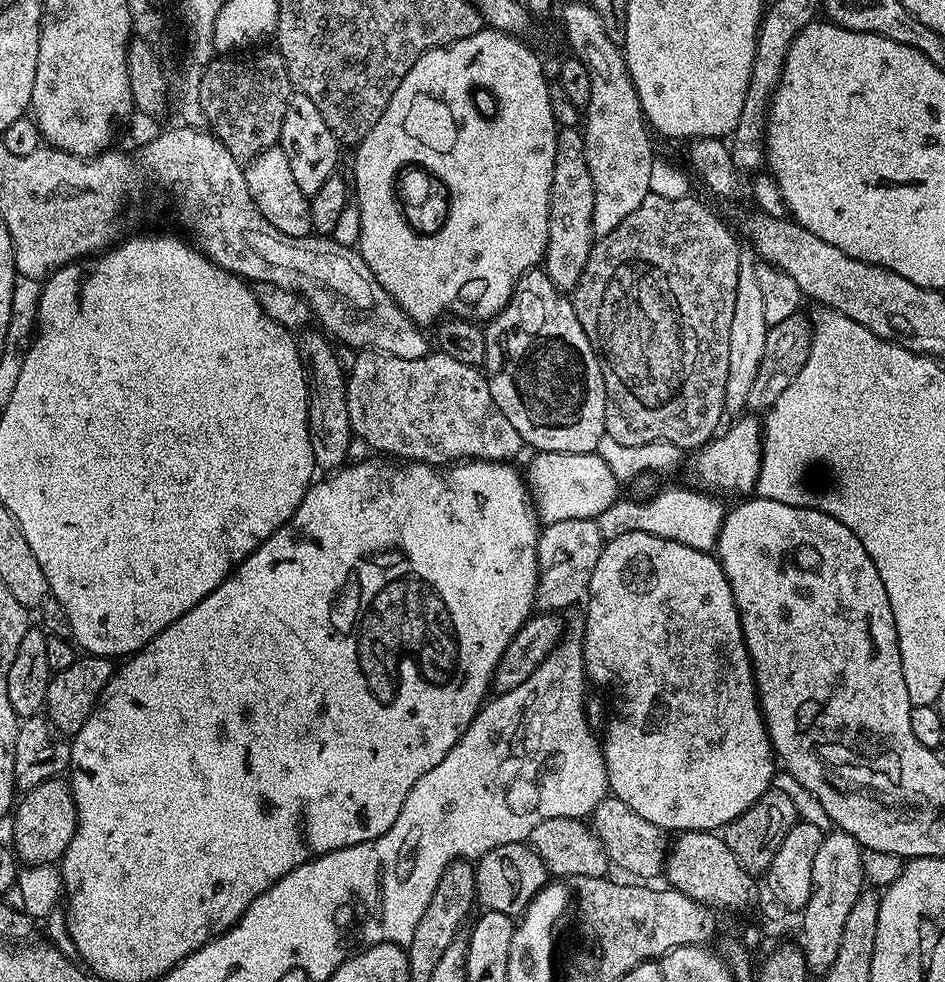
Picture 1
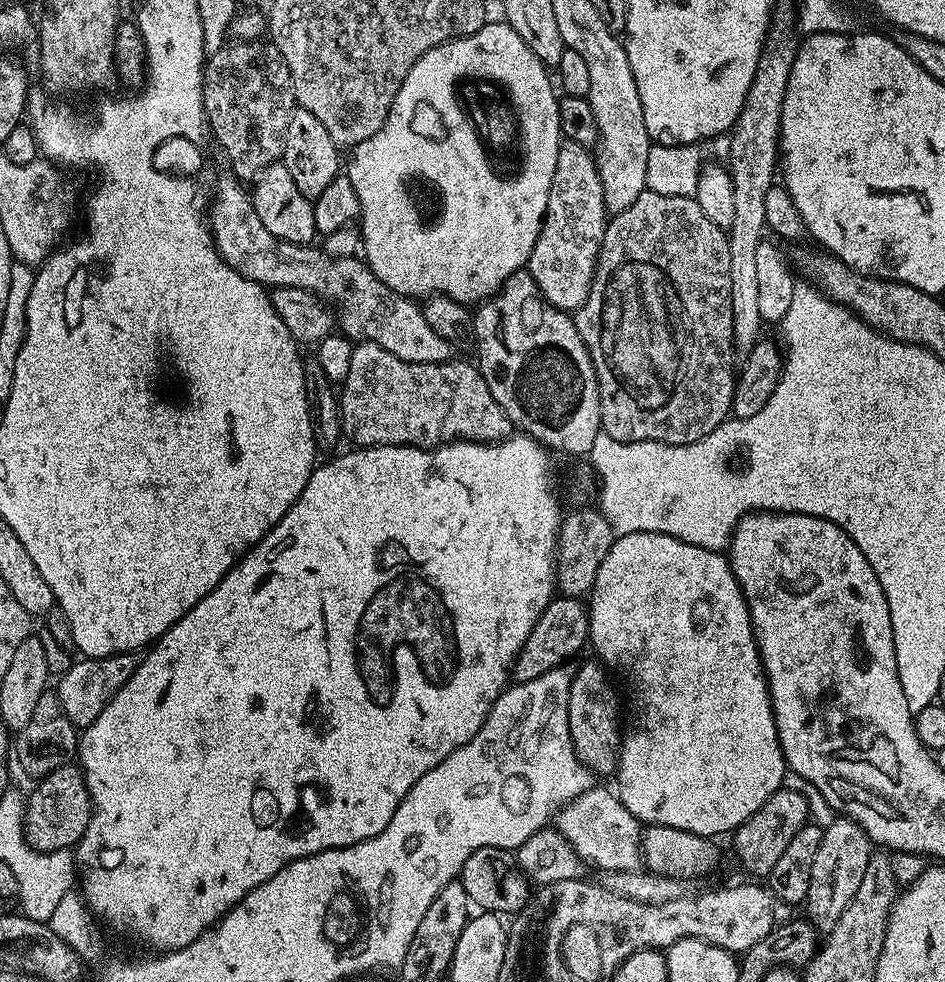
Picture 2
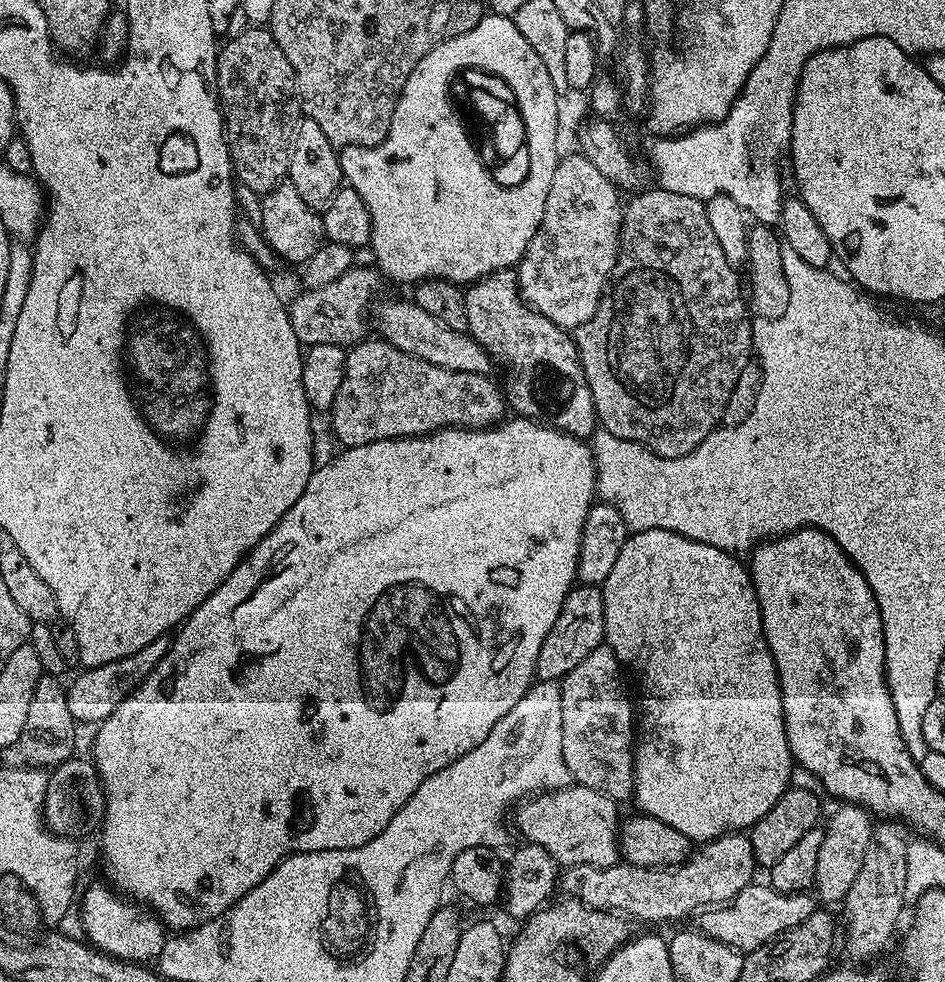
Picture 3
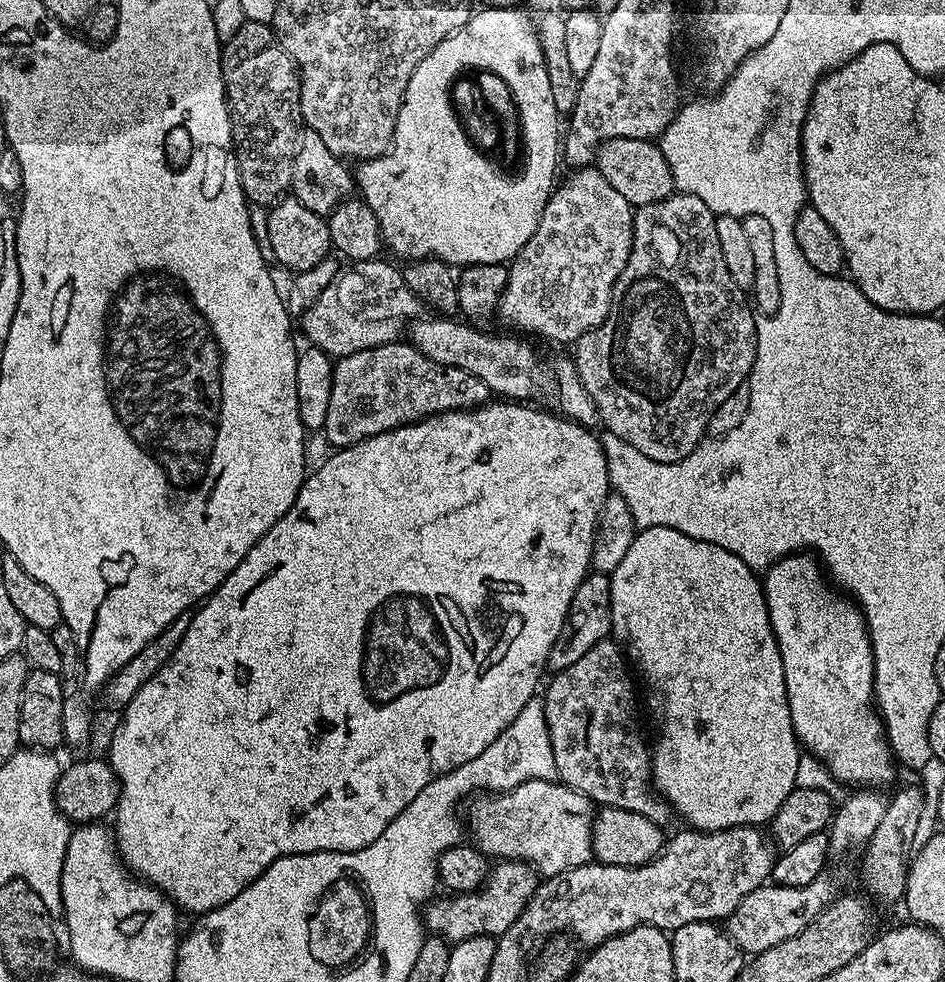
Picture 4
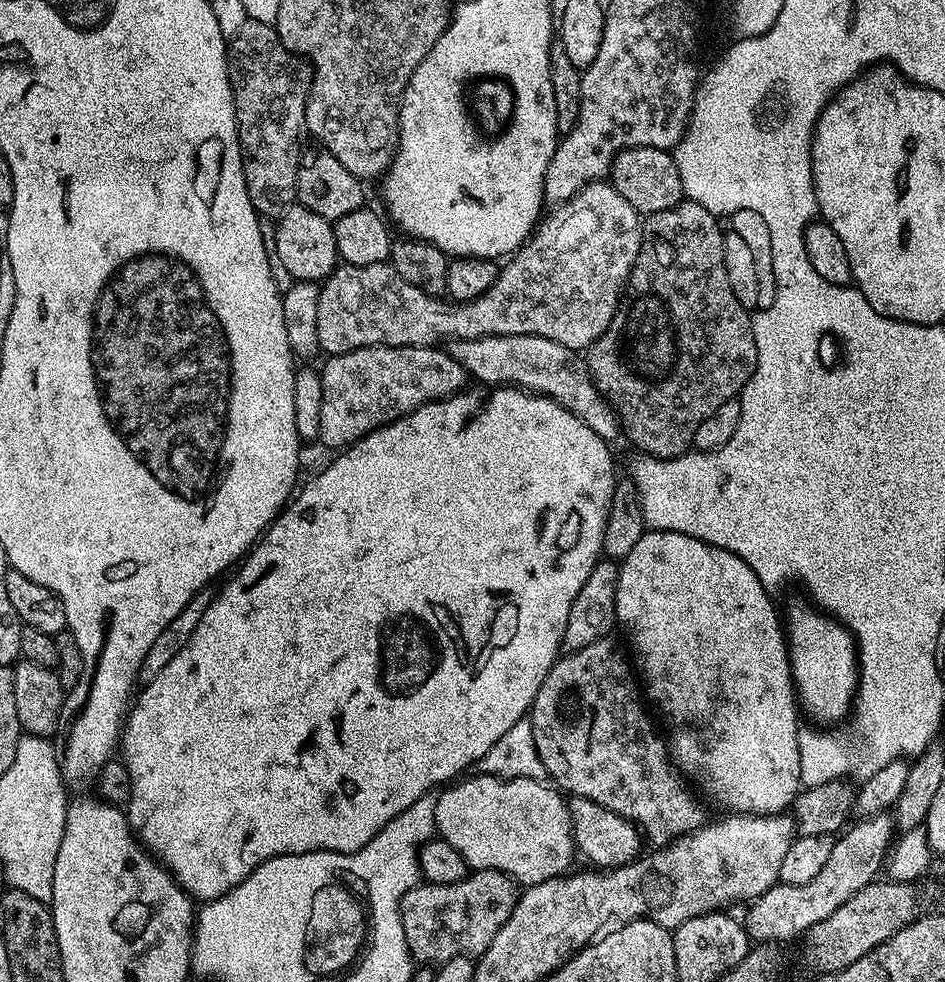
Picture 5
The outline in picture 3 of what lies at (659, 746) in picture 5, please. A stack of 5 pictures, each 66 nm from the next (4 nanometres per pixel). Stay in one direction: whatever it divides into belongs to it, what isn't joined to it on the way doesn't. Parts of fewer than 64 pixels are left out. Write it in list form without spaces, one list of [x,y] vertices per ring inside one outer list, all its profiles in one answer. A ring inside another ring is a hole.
[[[601,646],[590,650],[590,654],[586,654],[586,658],[582,658],[582,662],[578,662],[578,666],[574,666],[574,670],[570,670],[570,674],[566,674],[564,679],[559,681],[562,704],[562,758],[566,762],[566,770],[572,775],[575,783],[590,790],[598,790],[617,802],[631,801],[634,796],[634,700],[624,693],[624,680],[620,677],[620,672],[622,673],[622,665],[615,654],[606,646]]]

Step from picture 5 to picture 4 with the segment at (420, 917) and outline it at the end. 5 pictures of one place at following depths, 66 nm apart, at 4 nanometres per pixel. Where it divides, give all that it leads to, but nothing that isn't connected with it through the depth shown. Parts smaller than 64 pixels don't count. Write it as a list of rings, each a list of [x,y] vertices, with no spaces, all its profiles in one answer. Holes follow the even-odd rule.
[[[523,860],[499,861],[491,869],[488,879],[484,881],[484,886],[479,892],[452,894],[447,897],[449,900],[433,899],[423,909],[423,927],[431,935],[439,936],[441,940],[449,942],[475,936],[498,938],[515,922],[518,914],[522,914],[526,902],[534,894],[537,883],[537,873]]]

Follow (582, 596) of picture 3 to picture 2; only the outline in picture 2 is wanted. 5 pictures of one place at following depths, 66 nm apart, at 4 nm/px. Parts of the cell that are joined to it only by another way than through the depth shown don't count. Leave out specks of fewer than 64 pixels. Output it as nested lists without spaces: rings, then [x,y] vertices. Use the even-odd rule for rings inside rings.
[[[557,595],[532,627],[530,638],[510,673],[511,679],[525,684],[550,670],[567,665],[568,659],[578,655],[588,643],[588,609],[585,601],[575,596]]]

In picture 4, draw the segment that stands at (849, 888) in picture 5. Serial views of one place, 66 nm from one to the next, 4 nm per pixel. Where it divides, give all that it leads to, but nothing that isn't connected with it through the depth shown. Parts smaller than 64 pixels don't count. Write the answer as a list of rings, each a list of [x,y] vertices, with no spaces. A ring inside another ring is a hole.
[[[828,874],[814,878],[810,886],[782,886],[765,882],[758,890],[746,894],[746,898],[742,898],[742,902],[730,913],[726,921],[728,937],[745,954],[770,950],[770,946],[778,946],[778,942],[786,942],[786,938],[792,938],[806,929],[837,896],[836,884]]]

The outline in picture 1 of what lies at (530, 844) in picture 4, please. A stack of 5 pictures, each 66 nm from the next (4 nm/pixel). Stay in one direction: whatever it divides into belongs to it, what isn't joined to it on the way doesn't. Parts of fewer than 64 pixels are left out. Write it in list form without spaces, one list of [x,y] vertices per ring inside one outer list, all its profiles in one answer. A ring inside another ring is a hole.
[[[607,795],[604,801],[598,807],[593,809],[590,817],[591,827],[594,829],[596,836],[602,842],[602,846],[606,850],[609,861],[613,865],[616,864],[624,872],[629,872],[629,877],[644,878],[640,876],[660,876],[663,873],[666,863],[666,853],[670,847],[669,837],[666,835],[665,829],[654,826],[654,822],[646,822],[646,818],[642,818],[642,814],[634,814],[634,810],[630,810],[630,806],[626,806],[626,802],[622,802],[614,795]]]

